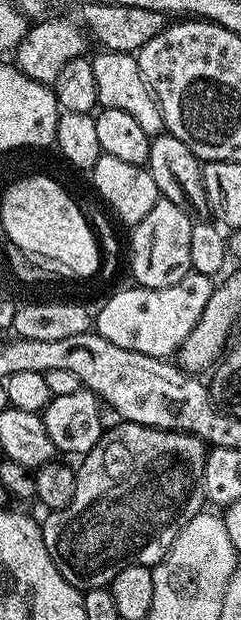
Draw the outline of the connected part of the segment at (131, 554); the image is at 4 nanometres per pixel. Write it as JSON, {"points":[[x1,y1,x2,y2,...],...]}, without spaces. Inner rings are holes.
{"points":[[118,421,115,424,111,431,110,428,103,430,100,441,96,441,96,445,88,454,81,456,79,463,82,464,77,464,76,467,76,491,72,493,70,504,59,511,49,512,45,516,47,519,43,518,40,523,44,537,44,549,48,549,48,557,52,557,56,569,60,569,60,577,64,577,64,581,68,581,81,592,91,591,97,587,109,587,116,577,116,573,120,573,120,569,124,569,128,565,154,568,168,554,172,541,176,541,180,529,184,529,184,525,188,525,188,521,192,521,192,517,196,517,204,507,202,470,208,450,207,444,195,435,189,435,183,431,165,431,164,429,145,427,125,421]]}

